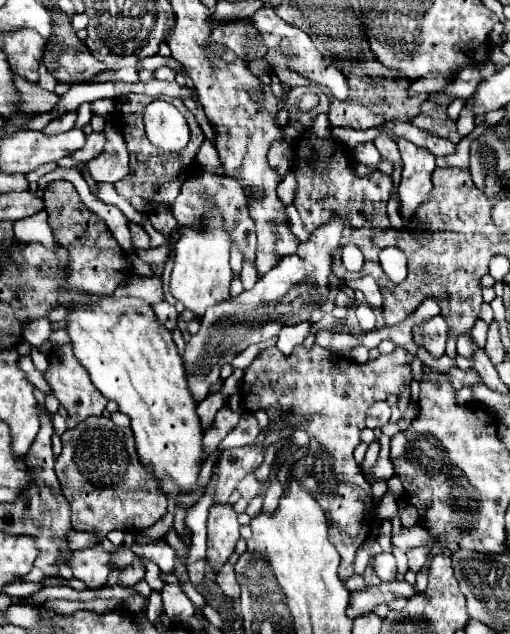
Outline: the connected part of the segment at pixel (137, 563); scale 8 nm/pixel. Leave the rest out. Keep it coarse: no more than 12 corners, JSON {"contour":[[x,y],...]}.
{"contour":[[135,557],[119,573],[121,587],[135,587],[145,575],[145,561]]}

